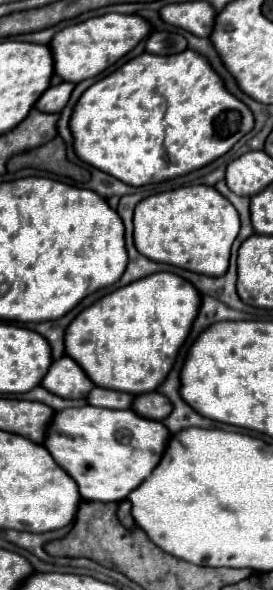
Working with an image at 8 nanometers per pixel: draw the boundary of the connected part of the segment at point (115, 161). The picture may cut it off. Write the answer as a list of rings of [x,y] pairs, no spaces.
[[[194,50],[172,56],[152,56],[144,52],[128,60],[92,84],[80,96],[70,116],[70,132],[78,158],[130,186],[156,184],[198,170],[224,156],[252,126],[252,112],[224,88],[222,78],[210,68],[206,58]]]

